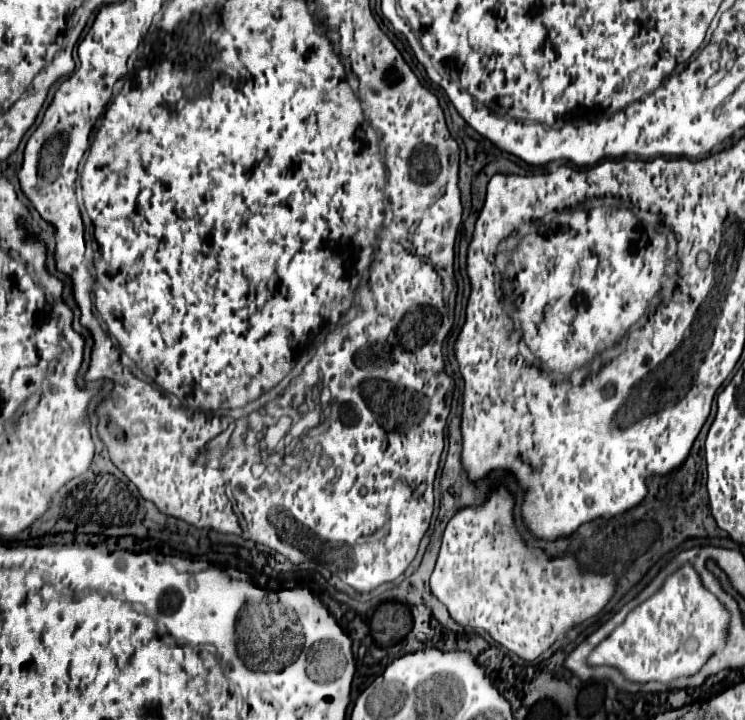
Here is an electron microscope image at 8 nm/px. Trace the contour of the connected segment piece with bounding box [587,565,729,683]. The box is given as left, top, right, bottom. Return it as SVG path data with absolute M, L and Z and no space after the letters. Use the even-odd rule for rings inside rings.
M679 565L667 575L659 591L631 609L625 621L589 653L587 665L617 667L627 681L635 683L667 683L679 677L693 677L717 649L723 649L727 627L729 609L703 587L695 567Z

